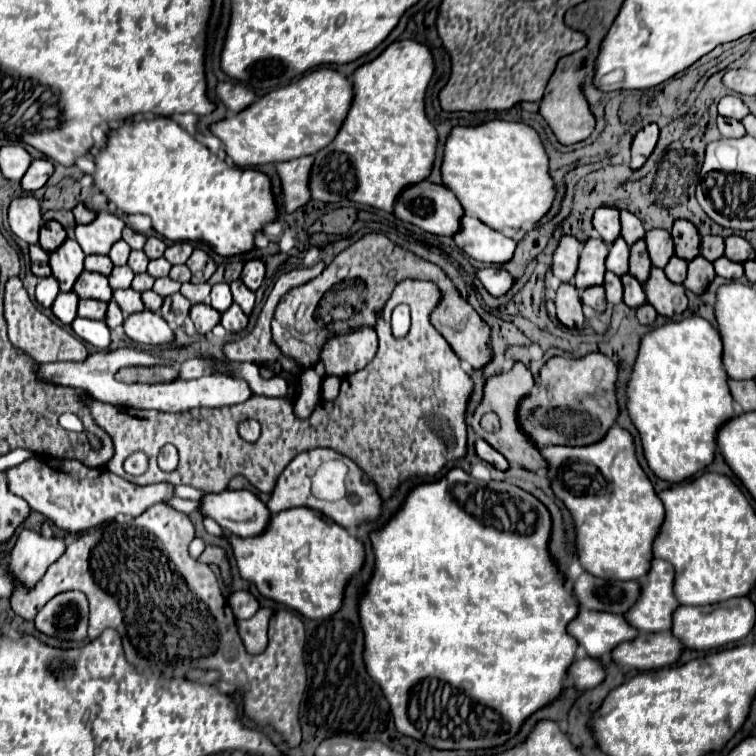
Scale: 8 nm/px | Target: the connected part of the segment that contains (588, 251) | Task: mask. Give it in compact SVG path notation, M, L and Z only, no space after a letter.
M587 238L583 242L583 250L579 254L579 266L577 266L577 272L575 272L577 290L583 290L583 288L589 288L589 286L595 286L595 284L603 284L603 272L605 272L603 260L605 258L607 258L607 246L601 238Z

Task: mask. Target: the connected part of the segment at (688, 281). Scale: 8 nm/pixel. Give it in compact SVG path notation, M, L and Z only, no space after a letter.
M697 256L689 262L689 268L687 268L687 278L683 282L683 286L695 294L701 294L707 284L715 278L715 270L713 270L713 264L709 260L703 260L703 256Z

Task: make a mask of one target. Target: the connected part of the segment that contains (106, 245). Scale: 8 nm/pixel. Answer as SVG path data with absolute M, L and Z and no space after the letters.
M99 212L91 224L75 226L75 240L85 254L107 254L111 244L121 238L125 222L109 212Z

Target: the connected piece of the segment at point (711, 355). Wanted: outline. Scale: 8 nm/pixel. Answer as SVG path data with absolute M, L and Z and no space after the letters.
M691 316L643 334L625 396L629 418L641 438L643 456L657 478L675 484L711 464L715 432L733 416L715 326Z

